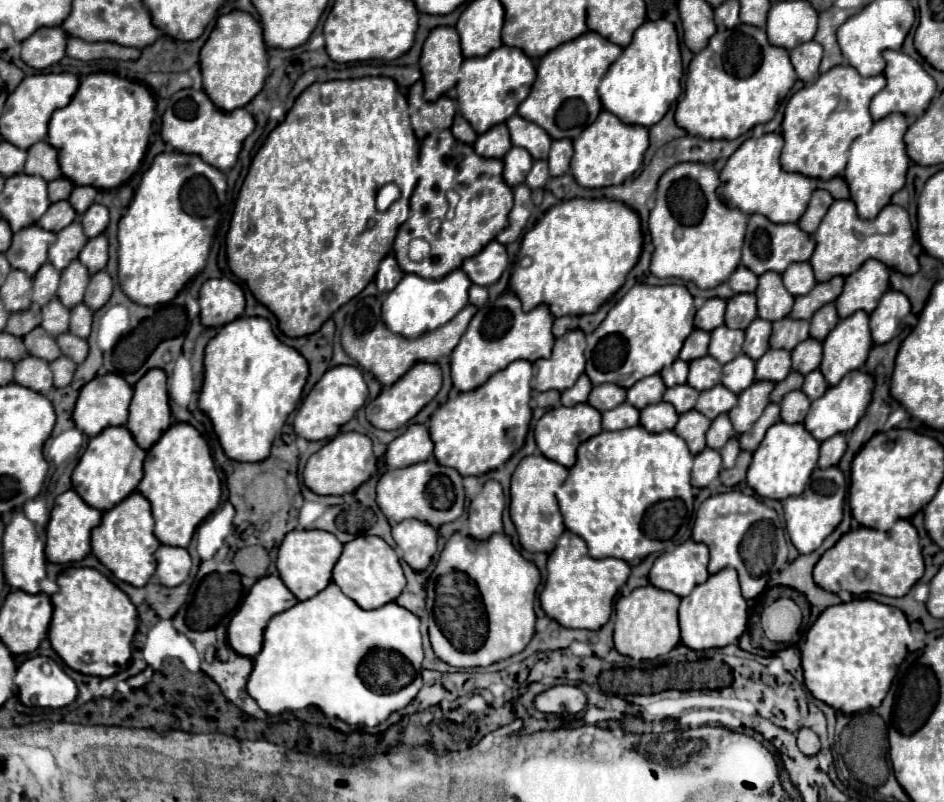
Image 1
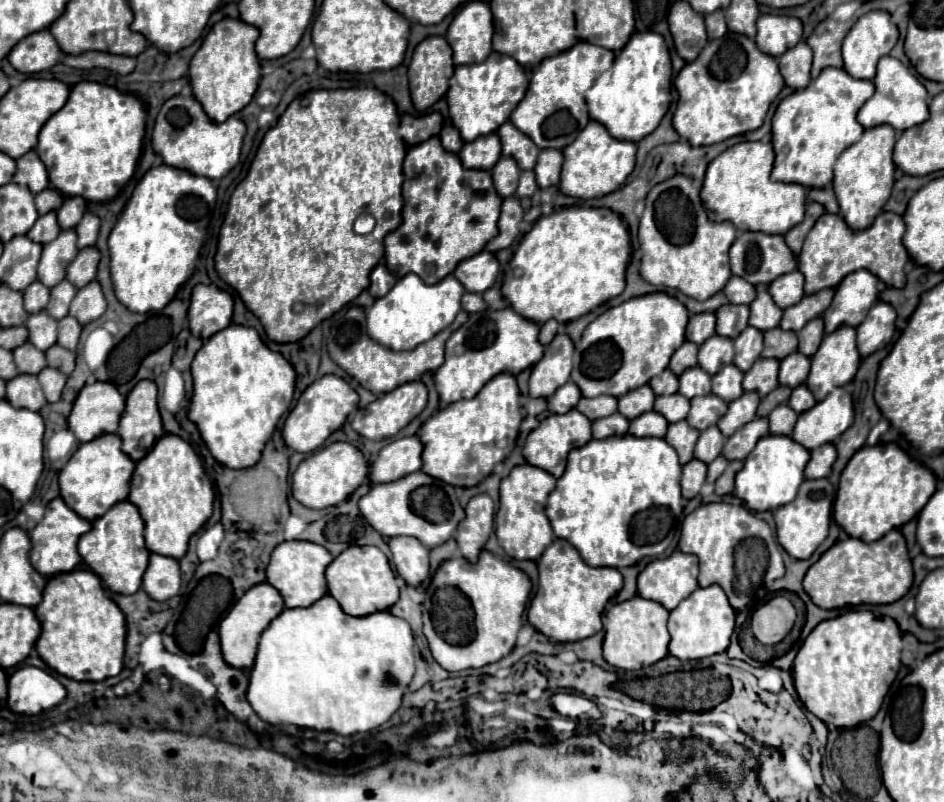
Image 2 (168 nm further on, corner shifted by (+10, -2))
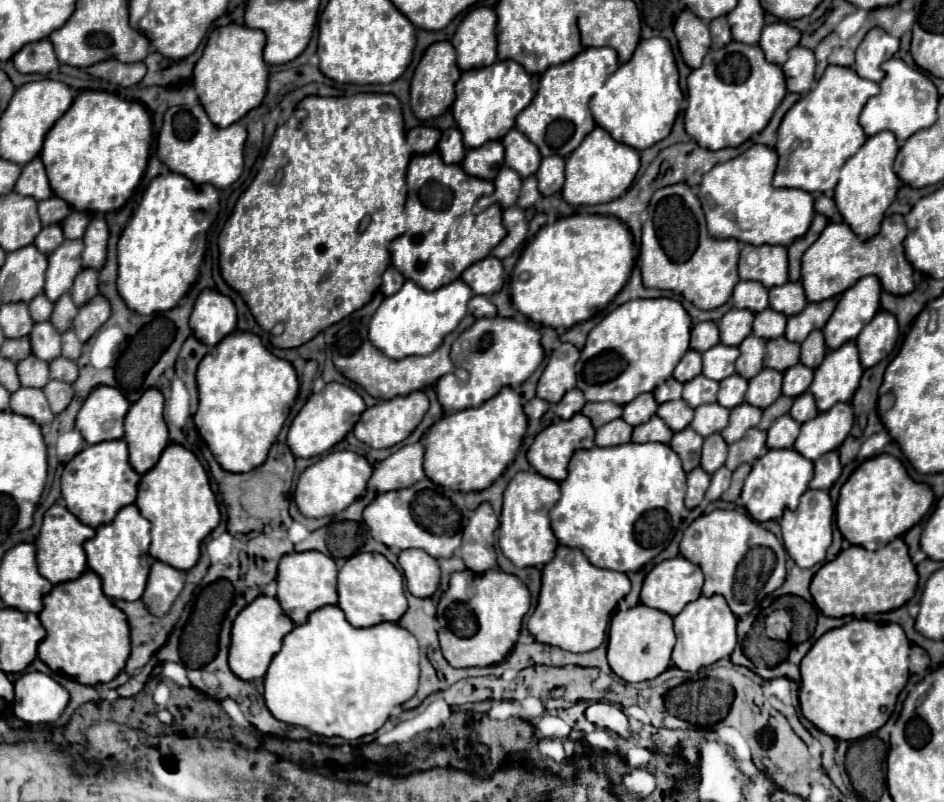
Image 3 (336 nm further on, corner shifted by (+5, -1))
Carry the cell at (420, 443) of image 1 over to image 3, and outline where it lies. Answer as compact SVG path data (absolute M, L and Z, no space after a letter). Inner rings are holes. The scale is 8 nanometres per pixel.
M422 443L400 447L396 453L374 465L374 473L368 481L368 489L384 493L414 485L424 477L422 461L424 461Z

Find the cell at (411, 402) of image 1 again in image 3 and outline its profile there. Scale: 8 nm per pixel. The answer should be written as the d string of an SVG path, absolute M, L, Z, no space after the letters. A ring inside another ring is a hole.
M414 391L410 395L402 395L402 397L394 397L394 399L386 399L376 403L374 407L368 407L360 421L354 425L354 435L356 439L368 443L374 449L384 449L384 447L392 447L400 441L404 441L414 429L416 425L422 421L422 417L426 415L430 403L428 397L422 391Z

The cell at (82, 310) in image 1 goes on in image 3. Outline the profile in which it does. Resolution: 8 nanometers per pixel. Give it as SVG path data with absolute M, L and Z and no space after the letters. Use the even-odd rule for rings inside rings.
M68 329L66 333L62 333L62 355L76 361L80 357L82 351L82 343L78 341L74 329Z

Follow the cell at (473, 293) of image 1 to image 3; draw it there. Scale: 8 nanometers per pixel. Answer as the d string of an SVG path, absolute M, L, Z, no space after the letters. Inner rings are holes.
M474 295L468 301L468 313L472 313L476 319L480 319L480 317L494 317L496 315L496 307L490 303L488 297Z

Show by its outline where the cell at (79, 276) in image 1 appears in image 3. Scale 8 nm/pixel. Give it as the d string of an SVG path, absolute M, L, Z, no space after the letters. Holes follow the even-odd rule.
M64 293L64 295L54 303L54 311L52 311L50 323L52 323L60 333L64 333L66 329L72 327L72 321L74 321L76 313L78 313L78 307L74 305L72 295L70 295L70 293Z

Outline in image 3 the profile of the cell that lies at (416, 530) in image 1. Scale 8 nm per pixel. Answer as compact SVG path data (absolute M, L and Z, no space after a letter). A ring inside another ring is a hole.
M404 549L398 555L398 563L406 577L406 587L414 597L430 597L440 583L438 561L422 549Z

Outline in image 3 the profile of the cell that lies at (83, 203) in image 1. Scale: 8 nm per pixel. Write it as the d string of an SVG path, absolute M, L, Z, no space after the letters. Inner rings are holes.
M76 209L70 211L70 215L60 223L62 231L64 231L64 237L66 239L80 239L82 233L86 231L88 221L90 221L88 213L78 213Z

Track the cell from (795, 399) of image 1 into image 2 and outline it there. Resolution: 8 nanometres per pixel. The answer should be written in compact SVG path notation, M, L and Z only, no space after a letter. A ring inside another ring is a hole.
M781 404L769 414L769 434L791 436L795 422L797 422L797 412L787 404Z

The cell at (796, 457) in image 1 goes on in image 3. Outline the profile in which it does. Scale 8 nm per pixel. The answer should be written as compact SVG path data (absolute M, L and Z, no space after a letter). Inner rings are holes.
M768 449L754 465L750 475L744 481L742 503L748 509L750 517L758 523L768 519L778 521L786 509L796 509L800 495L808 489L812 479L812 461L806 461L796 449Z

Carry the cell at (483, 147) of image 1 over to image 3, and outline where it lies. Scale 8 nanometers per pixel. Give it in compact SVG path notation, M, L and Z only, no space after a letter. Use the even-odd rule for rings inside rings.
M486 141L484 145L466 151L462 167L466 173L470 173L474 177L494 181L494 177L498 175L498 169L504 165L502 157L504 157L502 143L500 141Z

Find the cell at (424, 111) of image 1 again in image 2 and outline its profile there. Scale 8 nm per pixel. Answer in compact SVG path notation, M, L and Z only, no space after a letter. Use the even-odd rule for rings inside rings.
M437 112L427 114L427 116L405 114L401 120L399 134L407 146L415 146L415 144L421 144L421 142L437 136L441 132L441 124L443 124L443 118Z

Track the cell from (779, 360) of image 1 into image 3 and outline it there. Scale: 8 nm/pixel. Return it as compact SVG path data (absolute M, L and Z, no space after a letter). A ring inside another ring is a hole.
M762 369L756 377L748 381L746 401L754 407L768 407L772 405L782 393L782 373L776 369Z

